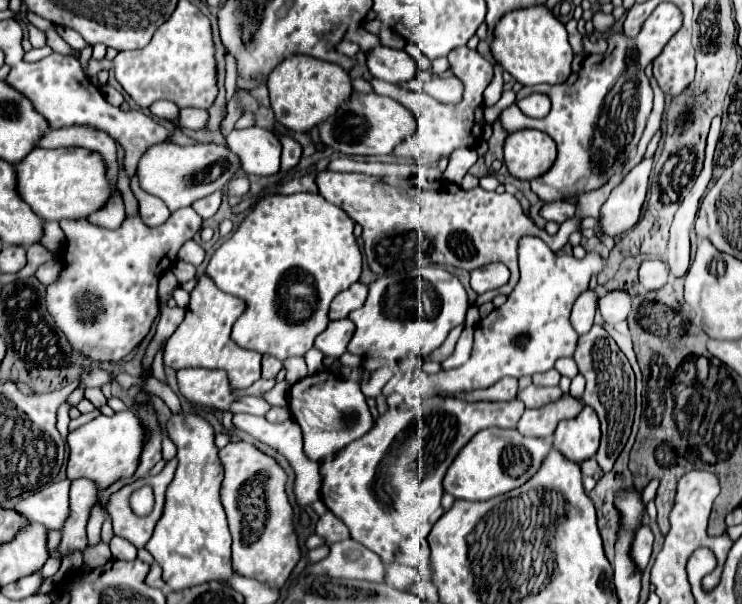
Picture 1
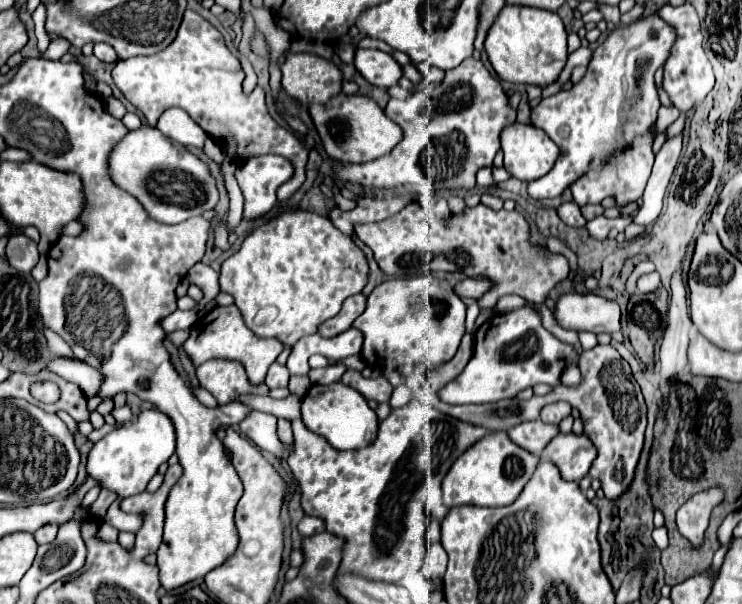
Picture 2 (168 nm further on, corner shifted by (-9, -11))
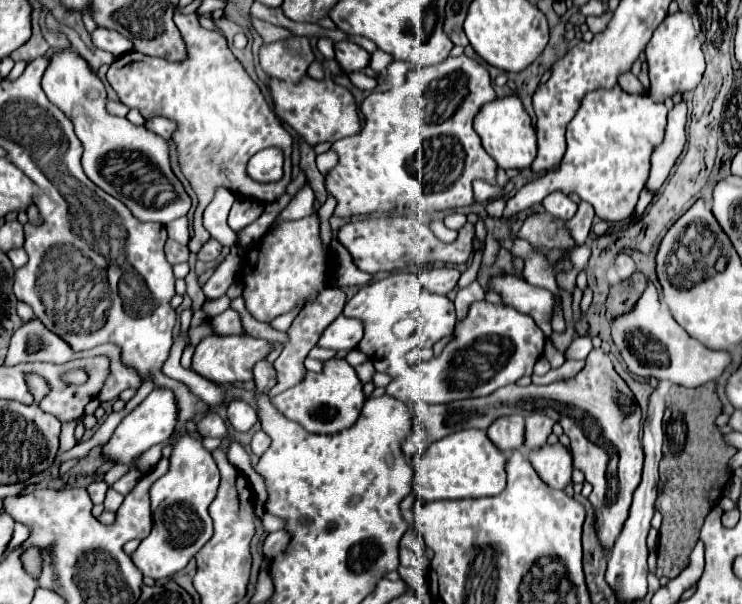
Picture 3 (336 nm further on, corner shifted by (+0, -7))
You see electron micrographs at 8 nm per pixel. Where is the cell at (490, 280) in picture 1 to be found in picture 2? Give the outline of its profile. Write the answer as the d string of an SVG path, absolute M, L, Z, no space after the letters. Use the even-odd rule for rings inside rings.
M464 279L454 287L454 293L460 297L472 297L472 299L480 299L490 287L490 281L482 281L482 279Z

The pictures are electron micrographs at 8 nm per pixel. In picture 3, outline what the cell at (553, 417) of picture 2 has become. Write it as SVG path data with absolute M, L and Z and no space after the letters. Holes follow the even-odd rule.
M535 413L535 415L525 417L525 447L535 449L535 447L545 445L551 433L551 427L553 427L553 419L547 415Z

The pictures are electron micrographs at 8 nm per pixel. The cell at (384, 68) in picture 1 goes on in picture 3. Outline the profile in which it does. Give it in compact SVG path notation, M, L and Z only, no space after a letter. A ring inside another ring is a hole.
M341 41L341 43L335 43L335 59L345 73L357 73L369 67L371 55L363 47L351 41Z

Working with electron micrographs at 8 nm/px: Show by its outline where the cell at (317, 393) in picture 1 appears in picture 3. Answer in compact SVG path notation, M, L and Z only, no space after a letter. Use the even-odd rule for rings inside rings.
M343 359L325 361L321 373L307 373L297 387L291 387L285 393L273 397L273 405L283 415L303 425L309 433L319 433L319 435L335 435L339 431L353 427L353 423L361 415L363 403L365 395L361 381L357 379L355 369Z

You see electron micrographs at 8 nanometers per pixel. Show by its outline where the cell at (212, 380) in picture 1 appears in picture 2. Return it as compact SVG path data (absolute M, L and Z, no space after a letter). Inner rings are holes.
M210 359L198 367L196 375L198 383L206 387L220 405L230 403L244 393L268 395L268 387L264 383L252 385L244 371L244 365L230 359Z

